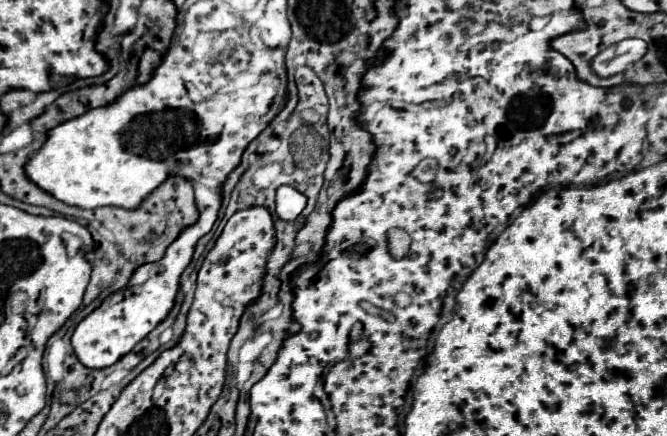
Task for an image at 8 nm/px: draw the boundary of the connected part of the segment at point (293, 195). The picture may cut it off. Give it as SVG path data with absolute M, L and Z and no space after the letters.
M282 185L276 191L276 215L282 221L294 221L302 209L306 207L306 197L298 193L294 187Z

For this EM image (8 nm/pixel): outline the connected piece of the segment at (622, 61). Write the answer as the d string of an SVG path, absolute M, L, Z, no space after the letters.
M624 39L592 59L592 71L598 77L612 77L626 71L646 53L646 43L642 39Z

